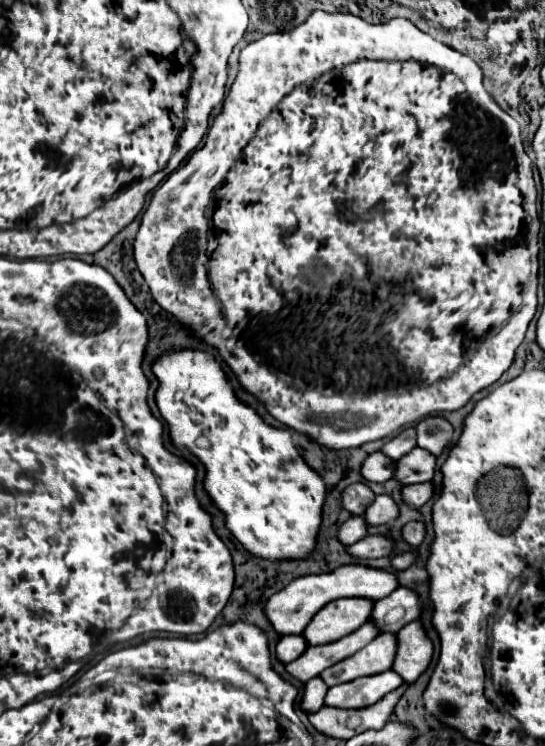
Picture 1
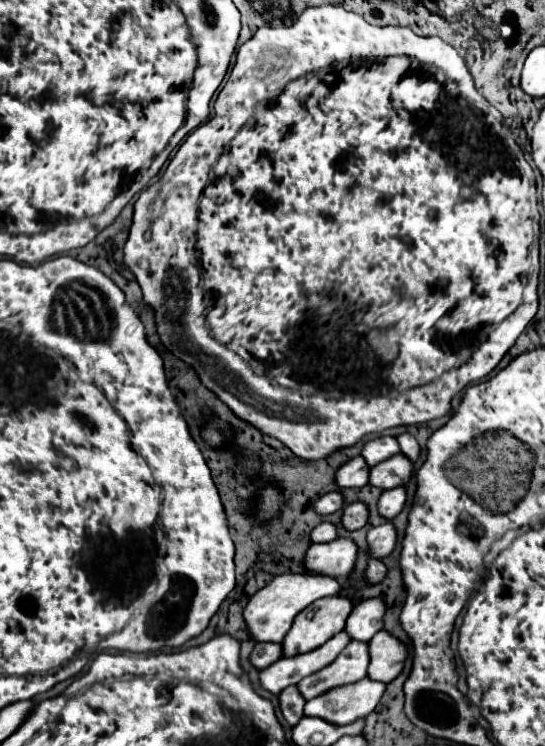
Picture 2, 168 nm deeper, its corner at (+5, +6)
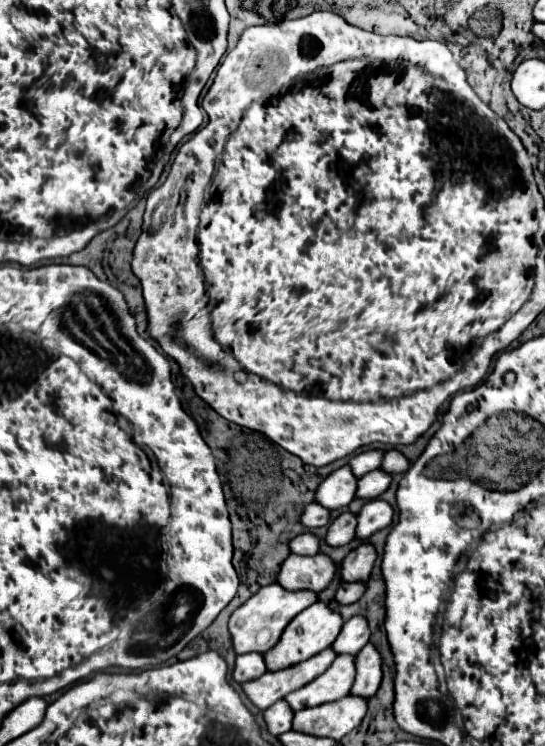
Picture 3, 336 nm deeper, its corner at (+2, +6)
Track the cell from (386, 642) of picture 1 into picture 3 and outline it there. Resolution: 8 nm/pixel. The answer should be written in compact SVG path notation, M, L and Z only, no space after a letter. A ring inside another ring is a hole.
M338 655L334 663L320 677L316 677L312 683L304 685L302 689L288 693L284 701L290 705L292 711L338 701L350 693L350 687L354 683L354 673L356 673L354 657Z

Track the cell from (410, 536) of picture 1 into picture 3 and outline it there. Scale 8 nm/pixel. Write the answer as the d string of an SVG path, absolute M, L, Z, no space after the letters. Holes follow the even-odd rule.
M362 543L356 549L352 549L340 563L338 575L342 583L358 583L366 581L370 577L372 565L376 561L376 551L372 545Z

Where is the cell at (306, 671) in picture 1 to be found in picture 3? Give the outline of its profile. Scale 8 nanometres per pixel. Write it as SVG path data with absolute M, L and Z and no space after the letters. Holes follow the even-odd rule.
M324 649L322 653L310 657L308 661L302 661L288 669L268 671L262 677L244 683L242 689L244 689L246 697L260 711L264 711L278 699L284 699L288 693L300 689L302 685L306 685L306 683L314 681L318 675L322 675L322 671L326 671L330 667L334 657L336 655L332 649Z

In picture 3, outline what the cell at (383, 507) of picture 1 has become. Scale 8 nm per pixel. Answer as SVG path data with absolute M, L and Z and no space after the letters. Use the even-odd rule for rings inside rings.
M342 513L338 515L326 533L326 545L330 547L342 547L348 545L354 539L354 527L356 527L356 515L354 513Z

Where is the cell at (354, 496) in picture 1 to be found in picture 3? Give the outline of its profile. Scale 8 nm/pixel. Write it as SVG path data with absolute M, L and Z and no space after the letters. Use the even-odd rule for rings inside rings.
M310 503L306 505L300 521L302 521L302 527L306 529L316 529L316 527L324 527L330 519L330 511L326 511L324 507L316 505L316 503Z

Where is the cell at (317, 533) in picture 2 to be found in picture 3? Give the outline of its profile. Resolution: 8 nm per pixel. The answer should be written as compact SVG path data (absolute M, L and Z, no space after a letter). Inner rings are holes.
M302 533L290 541L290 553L294 555L314 555L318 553L318 539L312 533Z

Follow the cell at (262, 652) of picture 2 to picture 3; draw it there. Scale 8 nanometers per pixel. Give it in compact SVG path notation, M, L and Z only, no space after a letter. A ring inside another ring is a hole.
M246 653L236 657L236 665L232 671L232 679L236 683L246 683L252 679L258 679L260 675L266 673L266 665L260 653Z

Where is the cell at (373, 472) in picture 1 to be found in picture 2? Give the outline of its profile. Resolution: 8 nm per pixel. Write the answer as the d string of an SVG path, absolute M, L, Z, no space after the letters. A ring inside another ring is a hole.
M361 455L353 457L351 461L347 461L335 475L335 481L339 485L339 489L347 489L347 487L363 487L367 485L367 477L369 477L371 467L367 465L367 461L363 461Z

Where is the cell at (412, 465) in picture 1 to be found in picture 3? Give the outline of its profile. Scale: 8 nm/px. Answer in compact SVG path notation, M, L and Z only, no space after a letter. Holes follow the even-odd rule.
M376 469L376 471L370 471L366 473L362 479L358 479L358 489L356 489L356 497L360 499L376 499L380 493L384 493L390 485L392 477L388 473L384 473L382 469Z

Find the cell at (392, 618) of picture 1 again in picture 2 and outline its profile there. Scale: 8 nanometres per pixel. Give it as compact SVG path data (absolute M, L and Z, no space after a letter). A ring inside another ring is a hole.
M379 597L359 601L353 607L345 629L351 639L371 641L371 637L383 629L383 601L379 601Z

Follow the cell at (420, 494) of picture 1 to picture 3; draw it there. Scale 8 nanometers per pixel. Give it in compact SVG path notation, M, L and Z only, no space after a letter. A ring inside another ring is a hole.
M372 499L360 509L356 519L358 519L358 525L356 525L354 539L366 541L376 531L380 531L392 523L392 507L382 499Z

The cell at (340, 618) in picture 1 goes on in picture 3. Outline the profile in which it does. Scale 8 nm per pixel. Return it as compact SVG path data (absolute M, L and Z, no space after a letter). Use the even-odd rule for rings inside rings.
M318 601L318 603L310 605L310 607L306 607L302 613L298 613L298 615L290 621L290 625L286 625L286 629L284 629L278 645L274 645L274 649L270 649L270 651L266 651L266 653L262 655L264 661L266 661L268 671L286 669L286 667L290 667L290 665L294 665L294 663L300 663L300 661L304 661L304 659L310 659L312 655L316 655L316 653L320 653L322 649L330 647L330 645L334 643L334 639L338 637L338 633L340 633L340 629L342 629L342 623L344 623L342 617L340 617L338 613L332 613L326 603L320 603L320 601Z

